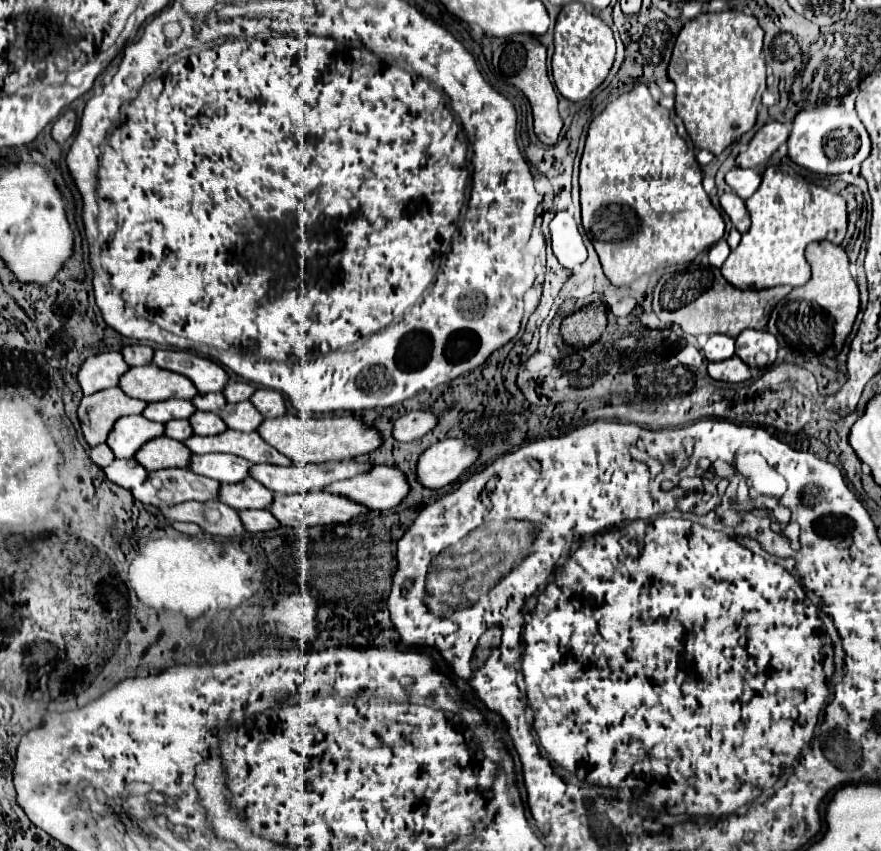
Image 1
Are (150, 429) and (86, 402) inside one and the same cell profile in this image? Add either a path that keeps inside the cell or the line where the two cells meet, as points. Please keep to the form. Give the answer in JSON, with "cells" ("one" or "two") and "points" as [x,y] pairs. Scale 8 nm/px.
{"cells":"two","points":[[106,443],[107,437],[109,436],[109,433],[111,432],[113,425],[116,422],[118,422],[118,420],[121,417],[127,415],[141,414]]}

